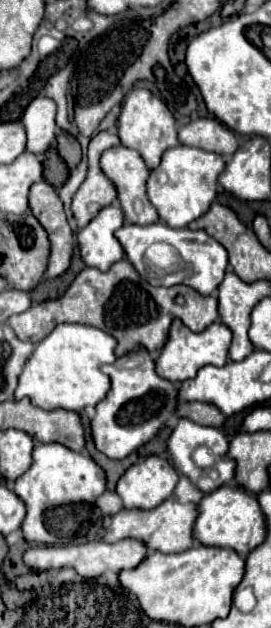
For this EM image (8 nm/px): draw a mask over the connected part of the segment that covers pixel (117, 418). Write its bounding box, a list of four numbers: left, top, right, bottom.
[90,351,178,459]

